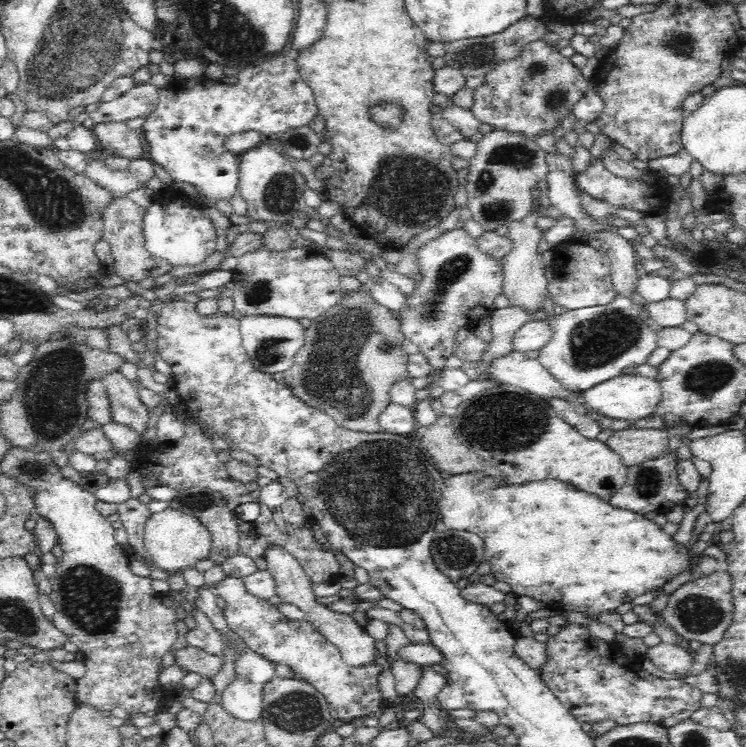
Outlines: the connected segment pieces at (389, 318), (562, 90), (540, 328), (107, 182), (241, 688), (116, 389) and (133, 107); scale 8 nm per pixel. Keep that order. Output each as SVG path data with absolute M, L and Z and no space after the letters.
M350 291L348 293L343 293L342 298L338 300L336 304L330 310L326 311L324 314L317 316L313 319L312 326L308 327L305 334L305 345L302 350L298 352L295 356L294 364L283 372L282 382L286 385L286 388L290 389L290 393L298 400L302 401L309 407L318 409L330 415L340 426L344 428L356 431L356 432L380 432L378 418L382 408L388 406L391 402L391 388L395 380L402 378L402 376L407 376L407 371L409 370L407 364L409 361L409 355L401 349L401 343L405 338L405 334L401 331L401 321L396 313L387 310L381 304L378 304L372 296L367 296L361 291Z
M544 40L526 44L516 57L499 61L490 68L490 71L486 71L486 74L482 76L484 82L472 89L474 102L469 112L480 125L491 126L492 132L504 132L509 136L522 137L534 143L542 134L553 134L554 130L563 126L564 120L574 112L575 104L580 102L591 89L591 79L586 79L582 75L582 70L572 63L571 57L575 54L576 50L571 45L563 49L554 48L552 44Z
M530 320L529 324L522 325L515 334L513 342L516 351L525 353L527 350L543 349L554 336L550 320Z
M150 159L131 160L126 170L117 171L106 169L104 165L98 164L98 161L92 161L83 171L111 198L126 197L130 192L142 190L152 178L156 178L154 162Z
M236 678L222 691L222 708L240 721L261 720L264 710L262 690L262 684L252 684Z
M120 371L106 372L97 378L108 395L110 421L132 428L141 437L146 432L149 411L140 401L134 383Z
M148 83L131 88L112 102L102 103L90 113L94 125L122 124L136 118L148 119L159 99L159 89Z

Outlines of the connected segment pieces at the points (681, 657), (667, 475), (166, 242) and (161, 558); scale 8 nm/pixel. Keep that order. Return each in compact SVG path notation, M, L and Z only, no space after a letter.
M661 641L655 646L648 646L644 657L668 674L684 675L691 667L693 653L676 642Z
M666 452L654 459L646 460L644 464L628 467L626 484L612 496L610 505L640 515L649 512L666 514L674 506L683 507L688 498L688 489L682 486L678 479L675 457Z
M174 195L168 205L154 202L144 219L146 248L157 257L168 261L171 267L204 263L214 252L216 230L213 223L204 217L202 210L190 206L190 202L180 200Z
M173 510L153 514L145 528L144 545L151 560L161 569L193 568L196 562L209 558L212 551L212 534L196 516Z

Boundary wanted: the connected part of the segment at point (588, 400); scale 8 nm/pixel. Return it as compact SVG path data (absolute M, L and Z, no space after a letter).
M623 374L587 390L582 395L587 406L604 416L639 421L657 412L658 405L662 400L662 393L659 380L652 380L638 374Z

